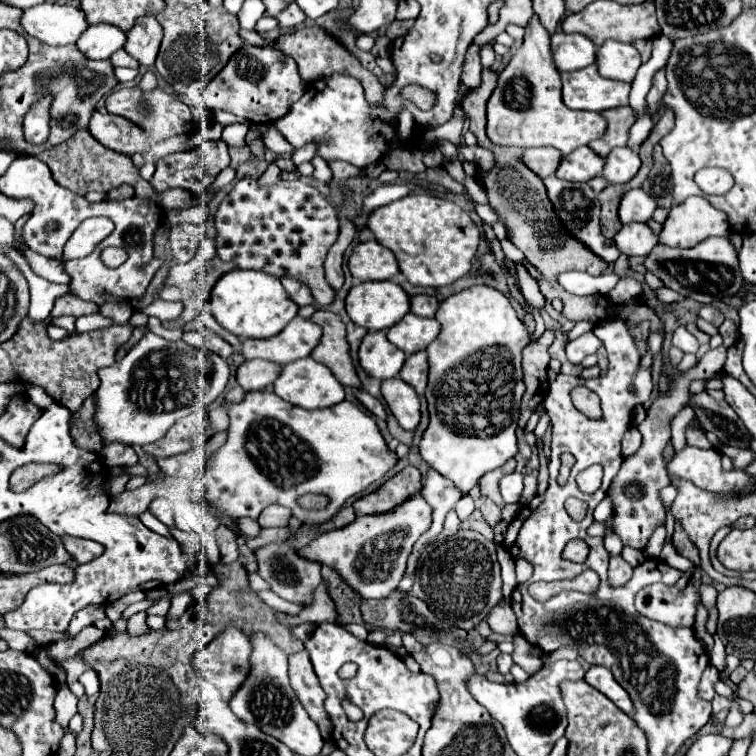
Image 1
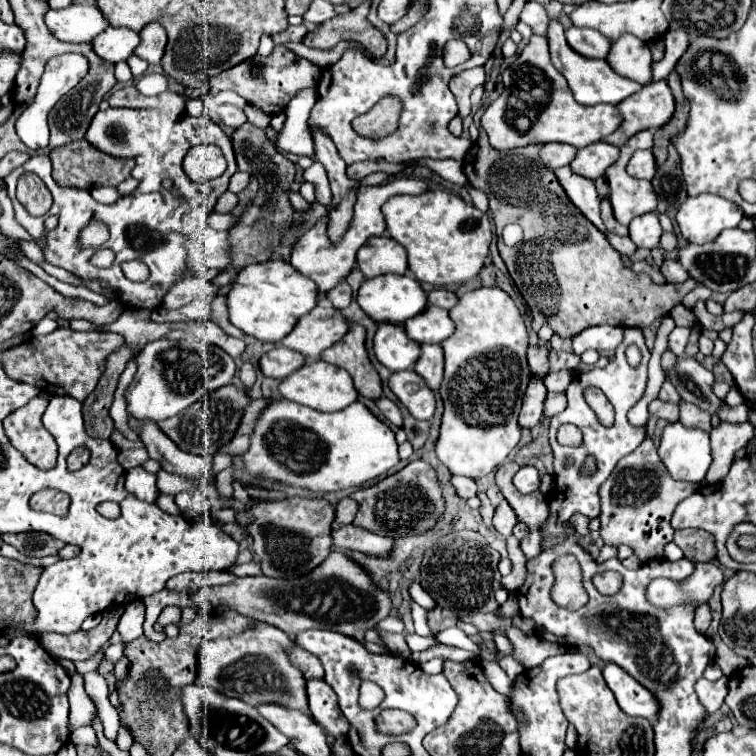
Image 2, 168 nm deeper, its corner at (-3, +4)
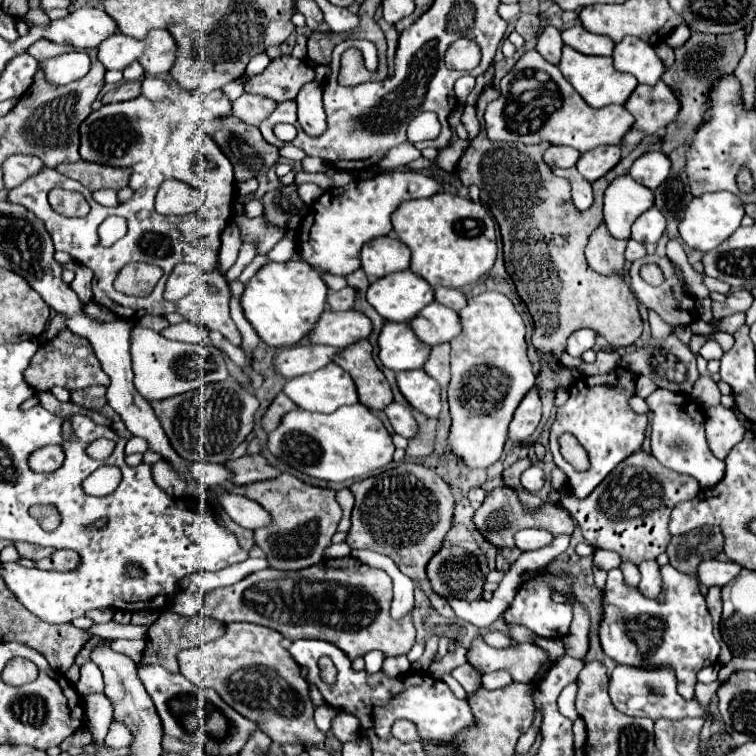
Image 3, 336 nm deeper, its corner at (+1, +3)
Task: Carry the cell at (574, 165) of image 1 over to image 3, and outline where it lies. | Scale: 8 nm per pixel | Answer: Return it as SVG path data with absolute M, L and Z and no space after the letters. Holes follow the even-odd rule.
M600 146L592 152L586 152L580 156L576 168L588 182L596 182L602 178L608 170L612 170L622 158L620 146Z

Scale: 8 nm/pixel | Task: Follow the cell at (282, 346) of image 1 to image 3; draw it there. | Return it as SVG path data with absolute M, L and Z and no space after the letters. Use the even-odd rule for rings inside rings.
M326 310L316 322L316 330L310 332L308 340L312 344L330 344L336 348L346 348L364 340L372 332L372 322L366 314L358 310L332 312Z

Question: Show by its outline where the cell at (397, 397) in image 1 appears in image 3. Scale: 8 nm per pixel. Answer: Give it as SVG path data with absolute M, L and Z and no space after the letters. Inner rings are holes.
M408 370L396 374L398 388L406 400L426 416L440 414L440 386L424 370Z

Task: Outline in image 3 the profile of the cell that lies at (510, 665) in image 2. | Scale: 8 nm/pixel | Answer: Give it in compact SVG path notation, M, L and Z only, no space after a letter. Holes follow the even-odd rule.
M498 670L498 672L490 672L490 674L484 674L482 676L482 686L486 690L498 690L498 688L504 688L506 684L510 684L512 678L508 672L504 670Z

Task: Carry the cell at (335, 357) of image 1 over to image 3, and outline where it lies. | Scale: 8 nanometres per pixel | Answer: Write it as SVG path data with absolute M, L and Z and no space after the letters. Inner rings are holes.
M362 340L352 348L346 348L344 352L340 352L340 356L336 356L334 362L352 376L358 388L360 404L370 410L382 412L388 404L394 402L390 384L372 358L370 342Z

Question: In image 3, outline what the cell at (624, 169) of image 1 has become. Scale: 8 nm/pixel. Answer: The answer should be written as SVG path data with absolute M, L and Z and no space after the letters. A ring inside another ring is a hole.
M660 150L646 152L630 168L630 176L650 190L656 190L668 178L668 174L670 174L670 158Z

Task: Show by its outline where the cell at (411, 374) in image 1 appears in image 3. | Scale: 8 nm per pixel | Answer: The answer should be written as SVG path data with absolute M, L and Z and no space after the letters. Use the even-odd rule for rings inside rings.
M438 344L432 348L432 356L424 364L424 370L446 388L450 382L450 344Z

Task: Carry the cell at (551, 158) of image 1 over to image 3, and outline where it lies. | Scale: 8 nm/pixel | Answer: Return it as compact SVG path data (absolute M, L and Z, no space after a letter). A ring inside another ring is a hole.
M554 144L544 154L544 162L550 168L554 168L554 166L558 166L558 168L572 168L572 166L576 166L578 158L580 158L580 152L576 152L576 148L554 146Z

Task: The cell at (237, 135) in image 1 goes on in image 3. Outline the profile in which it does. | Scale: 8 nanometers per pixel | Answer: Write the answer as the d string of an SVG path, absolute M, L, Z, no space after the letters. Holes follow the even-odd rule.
M214 90L212 94L208 94L206 98L206 110L212 116L230 116L232 112L232 104L228 100L228 96L222 90Z

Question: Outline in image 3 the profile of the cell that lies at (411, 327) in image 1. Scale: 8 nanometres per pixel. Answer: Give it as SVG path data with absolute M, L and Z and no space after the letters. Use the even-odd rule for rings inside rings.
M440 302L428 304L428 308L424 308L424 312L420 312L420 316L410 322L410 326L416 336L420 336L420 340L430 346L450 342L462 332L460 316Z

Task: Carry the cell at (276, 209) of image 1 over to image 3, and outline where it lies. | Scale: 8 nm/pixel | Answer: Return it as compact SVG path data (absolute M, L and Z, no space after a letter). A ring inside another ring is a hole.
M342 288L338 292L330 292L328 294L328 308L334 310L334 312L344 312L344 310L350 310L352 304L354 304L354 290L352 288Z

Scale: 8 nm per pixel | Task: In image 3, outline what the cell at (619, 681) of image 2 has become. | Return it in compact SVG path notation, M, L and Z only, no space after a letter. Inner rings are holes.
M618 664L610 676L610 698L616 710L628 716L646 716L646 718L668 718L668 720L682 720L682 718L706 718L706 710L700 706L698 698L684 700L676 692L676 676L670 666L660 668L636 668Z

